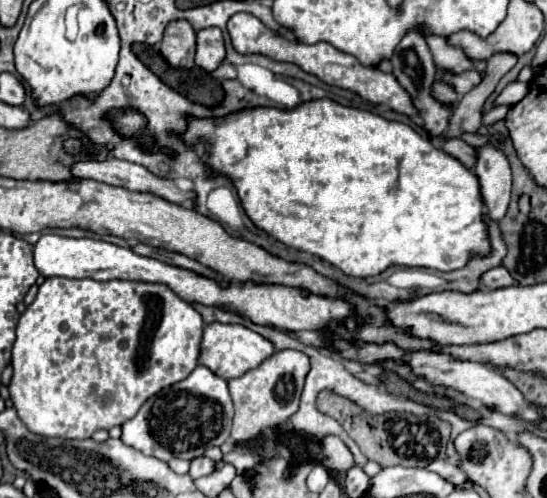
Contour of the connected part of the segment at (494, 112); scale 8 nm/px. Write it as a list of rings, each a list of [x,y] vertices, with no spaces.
[[[499,105],[499,107],[495,107],[495,109],[491,109],[489,111],[489,115],[485,115],[485,125],[491,125],[491,121],[493,121],[493,125],[497,123],[497,121],[503,121],[505,117],[507,117],[507,111],[509,111],[509,107],[507,105]]]

